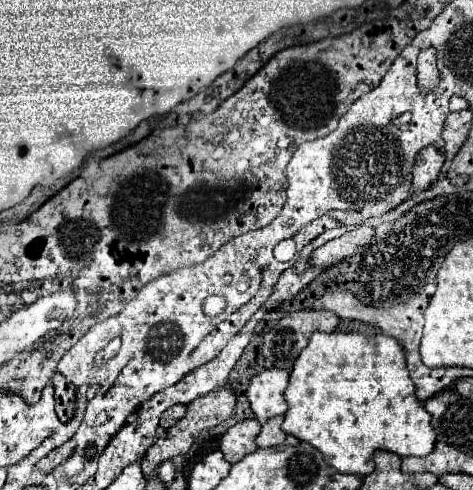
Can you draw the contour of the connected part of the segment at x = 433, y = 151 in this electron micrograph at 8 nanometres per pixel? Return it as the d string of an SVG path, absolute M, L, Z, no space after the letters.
M426 146L418 152L416 164L414 164L414 188L426 190L440 174L440 168L444 164L444 152L436 146Z

